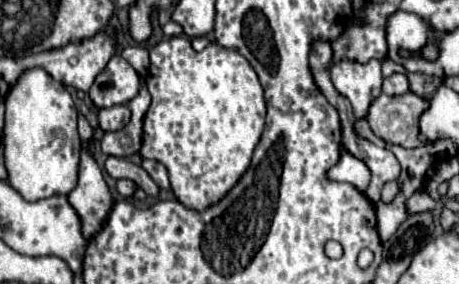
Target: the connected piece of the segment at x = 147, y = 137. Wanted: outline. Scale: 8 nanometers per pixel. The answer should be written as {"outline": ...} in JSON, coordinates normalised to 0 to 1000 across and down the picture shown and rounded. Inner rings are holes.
{"outline":[[[366,130],[327,165],[322,187],[327,243],[318,292],[331,363],[314,405],[305,553],[349,567],[366,595],[383,701],[410,736],[444,743],[458,722],[471,722],[545,588],[545,560],[566,496],[580,412],[571,299],[545,222],[519,180],[488,173],[471,151],[453,158],[444,180],[423,180],[410,130]]]}

